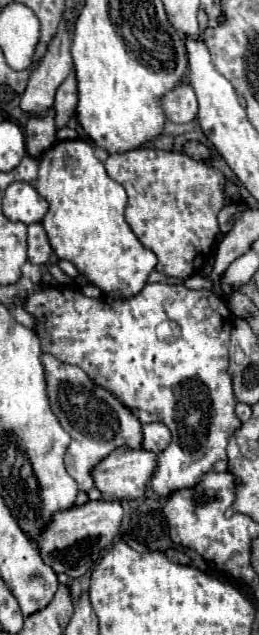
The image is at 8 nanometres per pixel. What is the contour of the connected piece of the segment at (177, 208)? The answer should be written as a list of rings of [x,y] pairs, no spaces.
[[[146,147],[112,153],[104,165],[108,177],[128,193],[126,221],[144,247],[156,253],[156,271],[174,279],[188,279],[200,273],[214,251],[218,235],[216,217],[226,201],[224,173],[184,153]]]

